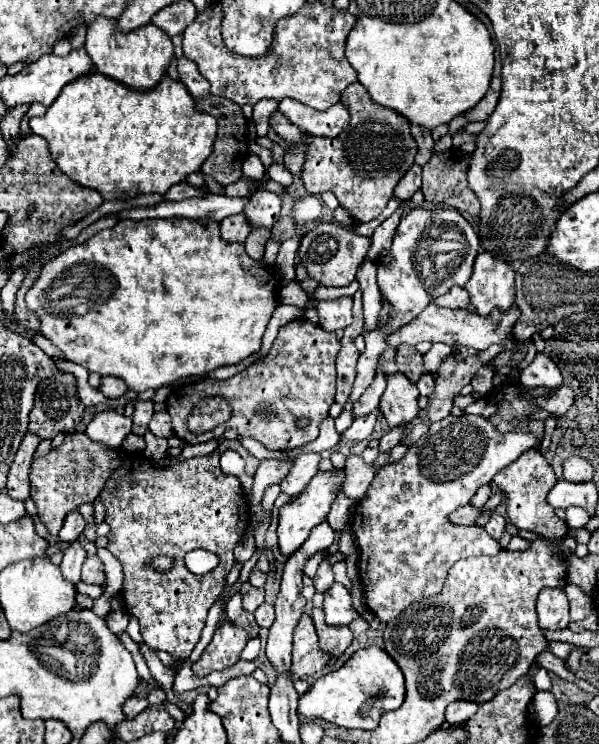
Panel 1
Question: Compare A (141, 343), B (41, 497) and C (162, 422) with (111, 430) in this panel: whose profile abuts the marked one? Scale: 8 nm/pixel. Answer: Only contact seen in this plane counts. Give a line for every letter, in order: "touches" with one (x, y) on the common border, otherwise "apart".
A: apart
B: touches (101, 442)
C: apart

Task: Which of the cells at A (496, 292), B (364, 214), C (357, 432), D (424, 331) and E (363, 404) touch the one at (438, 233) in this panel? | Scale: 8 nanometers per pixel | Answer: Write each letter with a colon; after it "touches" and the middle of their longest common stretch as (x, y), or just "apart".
A: touches (471, 269)
B: apart
C: touches (348, 427)
D: touches (408, 323)
E: touches (363, 393)

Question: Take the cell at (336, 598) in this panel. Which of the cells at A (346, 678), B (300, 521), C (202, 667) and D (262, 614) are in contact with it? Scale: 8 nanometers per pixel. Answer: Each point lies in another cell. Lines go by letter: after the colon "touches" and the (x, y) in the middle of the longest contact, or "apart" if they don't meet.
A: apart
B: apart
C: apart
D: apart

